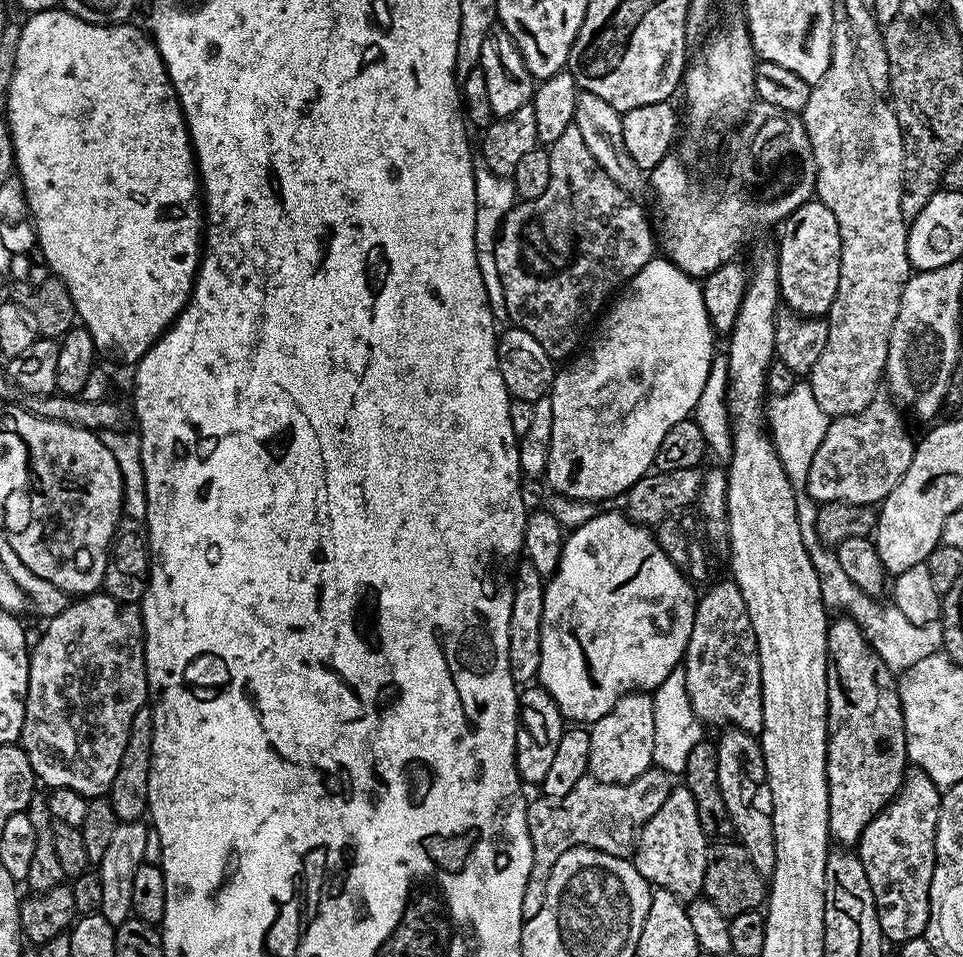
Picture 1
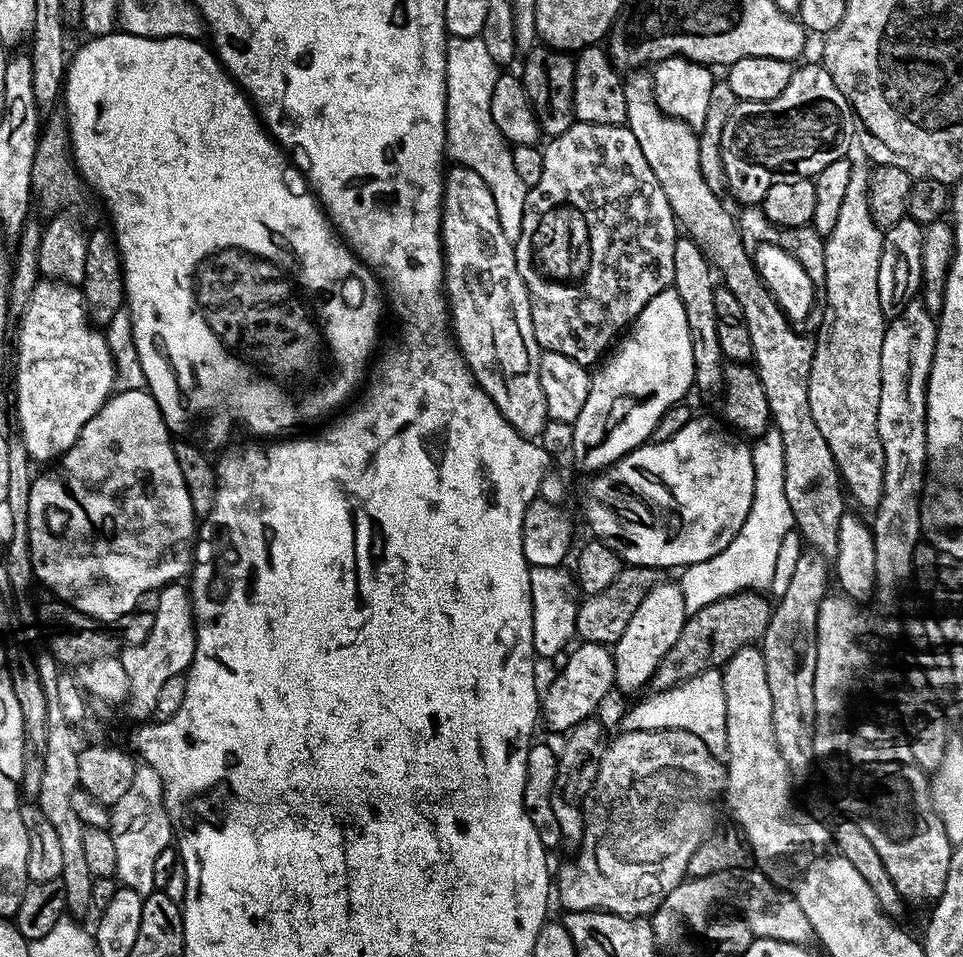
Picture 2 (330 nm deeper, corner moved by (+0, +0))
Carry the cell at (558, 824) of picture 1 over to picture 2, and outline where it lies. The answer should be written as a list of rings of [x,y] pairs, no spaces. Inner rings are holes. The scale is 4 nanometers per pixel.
[[[690,730],[621,731],[619,735],[616,737],[613,735],[608,741],[607,748],[604,749],[600,773],[594,782],[595,792],[597,791],[596,805],[592,809],[590,807],[587,809],[584,836],[578,845],[580,857],[577,858],[576,864],[562,865],[560,873],[555,873],[554,876],[554,892],[555,895],[560,895],[561,909],[564,912],[613,912],[619,916],[651,917],[657,906],[666,898],[666,894],[670,894],[670,890],[674,890],[674,886],[678,886],[688,876],[690,858],[698,850],[700,843],[708,839],[717,827],[716,815],[720,812],[720,799],[723,798],[724,792],[726,796],[730,788],[725,761],[712,753],[706,742],[698,738],[698,734],[690,734]]]

